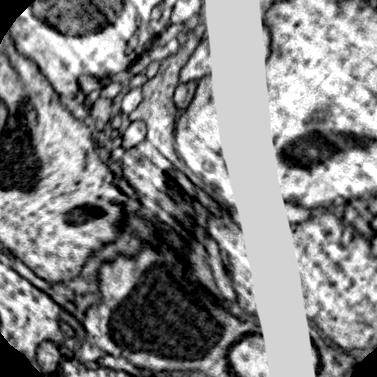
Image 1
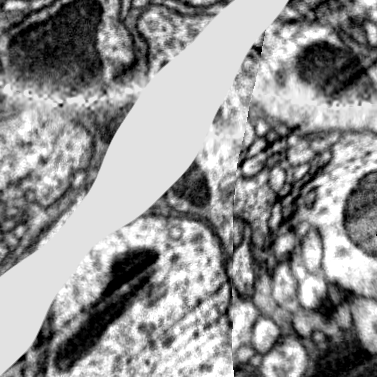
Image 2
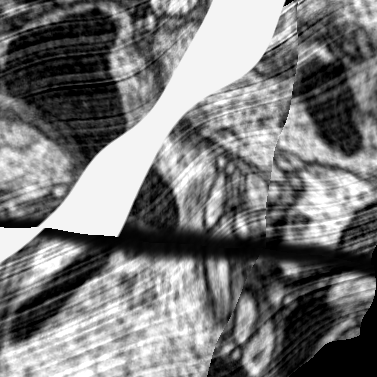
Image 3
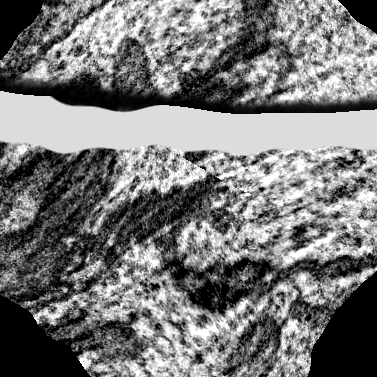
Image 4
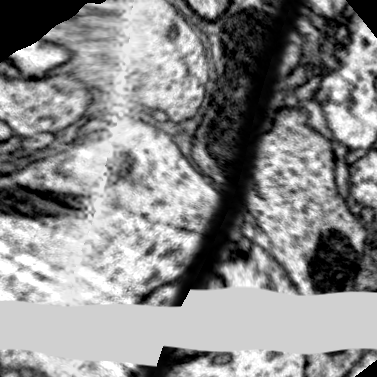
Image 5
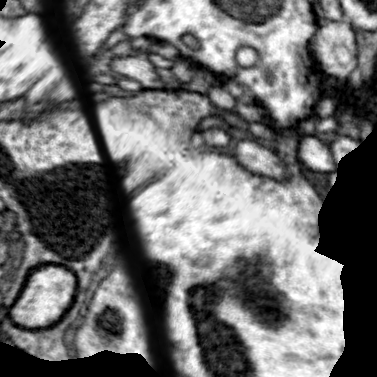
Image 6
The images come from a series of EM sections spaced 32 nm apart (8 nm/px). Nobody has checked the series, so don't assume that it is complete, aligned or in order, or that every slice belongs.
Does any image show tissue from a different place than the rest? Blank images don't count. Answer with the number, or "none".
4

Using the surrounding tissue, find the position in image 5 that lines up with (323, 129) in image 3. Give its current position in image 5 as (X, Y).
(315, 264)

